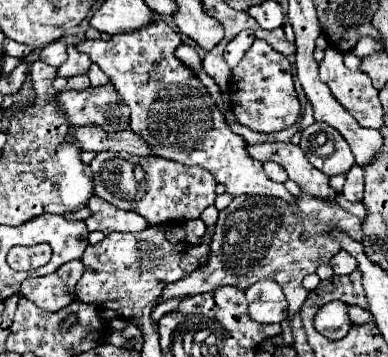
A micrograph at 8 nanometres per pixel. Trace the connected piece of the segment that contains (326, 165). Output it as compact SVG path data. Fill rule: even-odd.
M317 121L303 131L299 147L303 149L309 163L321 169L325 175L347 173L355 163L347 141L343 141L335 129L323 125L323 121Z

